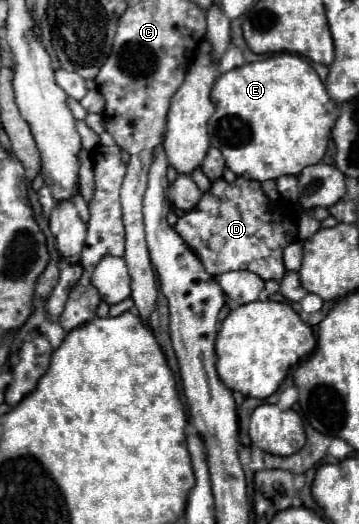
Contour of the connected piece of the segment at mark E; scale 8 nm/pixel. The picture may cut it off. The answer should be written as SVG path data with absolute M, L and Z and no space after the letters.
M273 54L265 60L245 64L221 74L213 86L211 98L215 102L215 114L209 118L211 146L219 148L227 166L249 180L277 180L279 176L297 176L301 168L319 164L329 144L329 132L339 116L335 102L329 98L323 82L311 64L297 54Z

